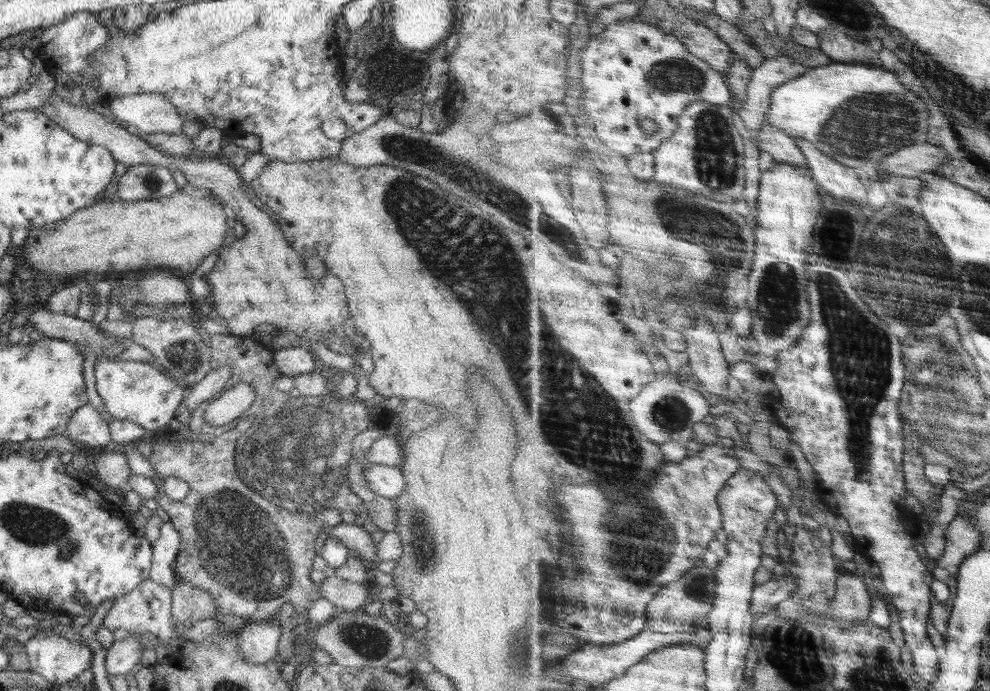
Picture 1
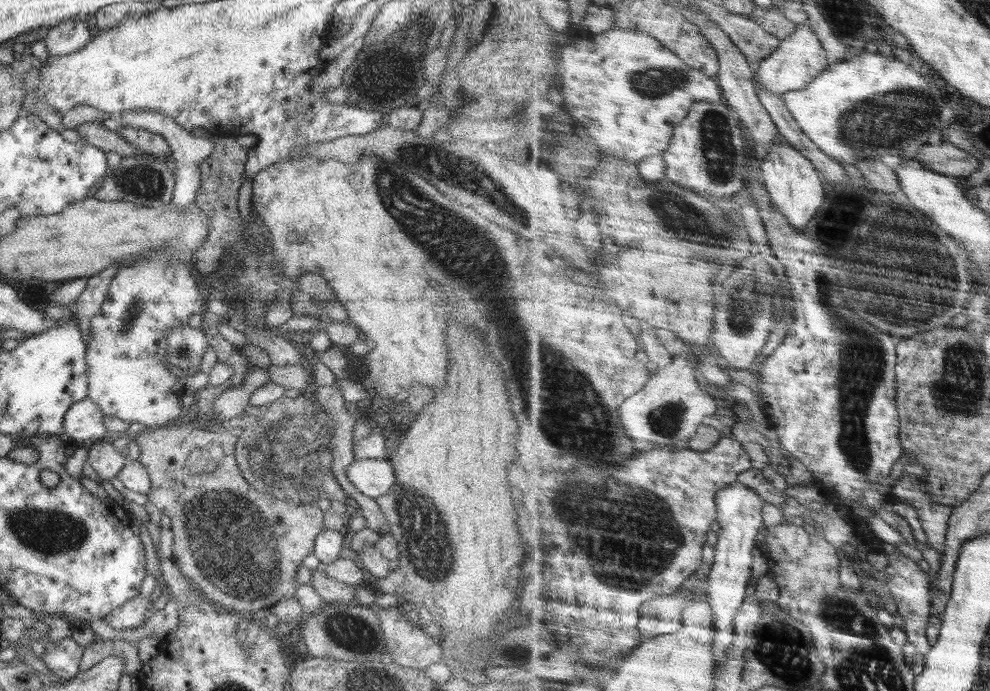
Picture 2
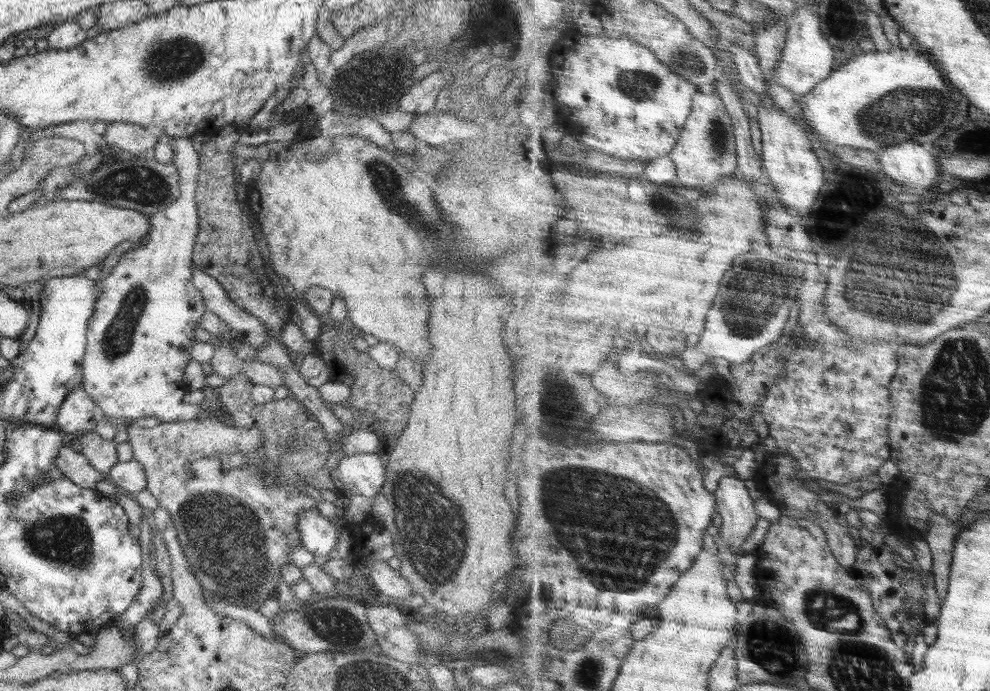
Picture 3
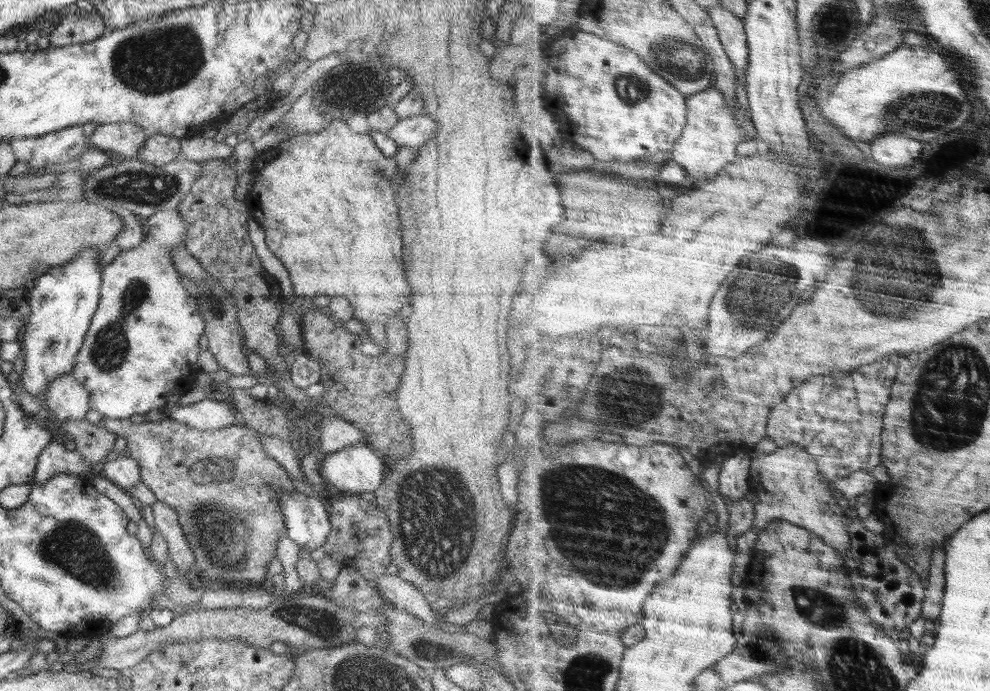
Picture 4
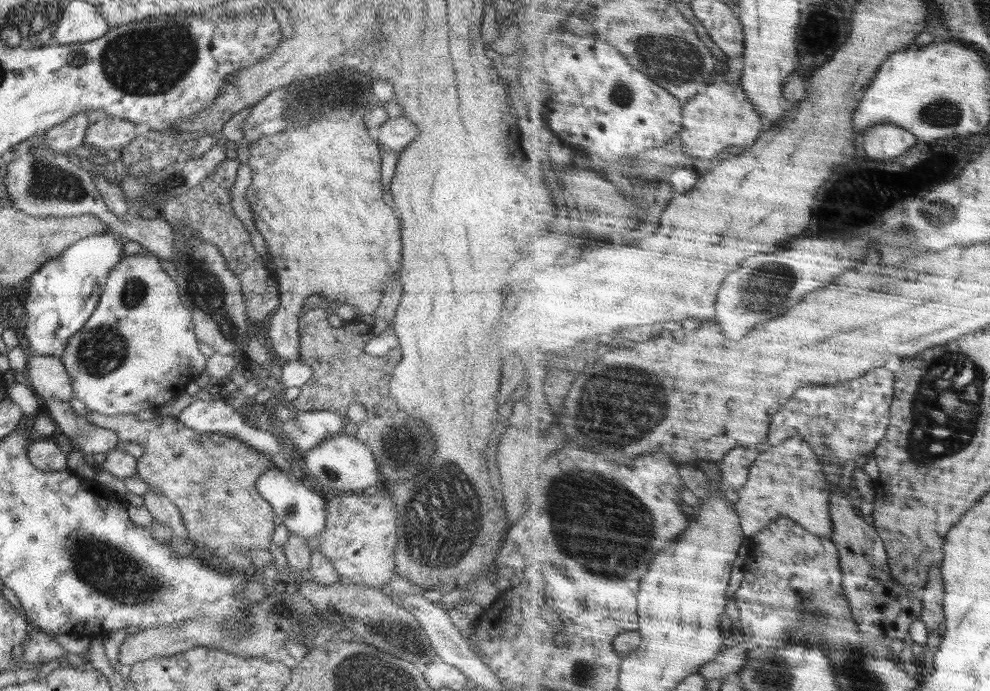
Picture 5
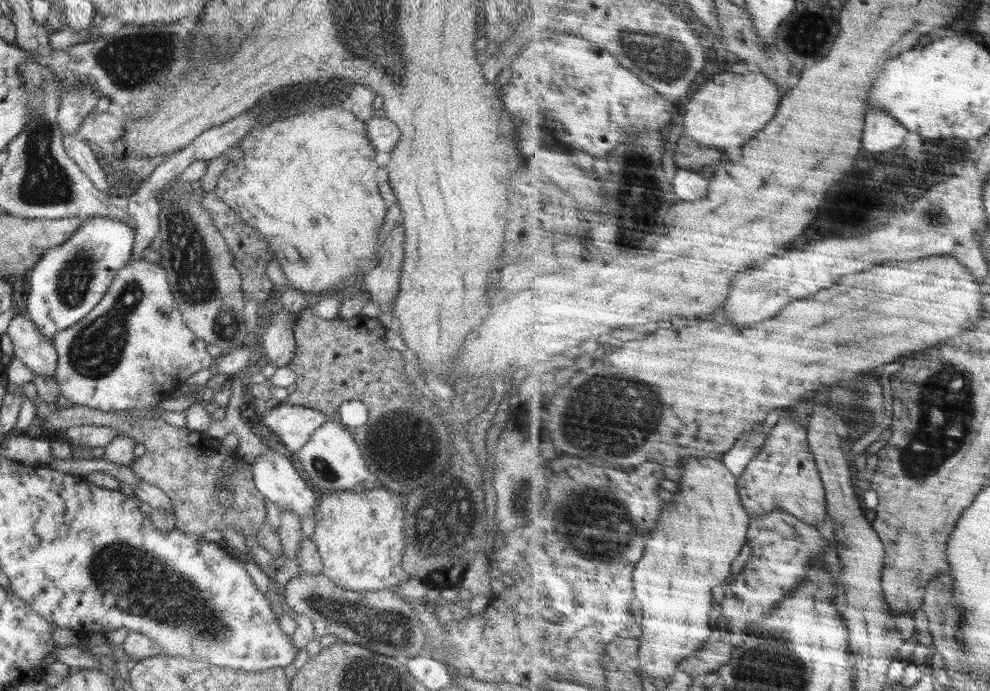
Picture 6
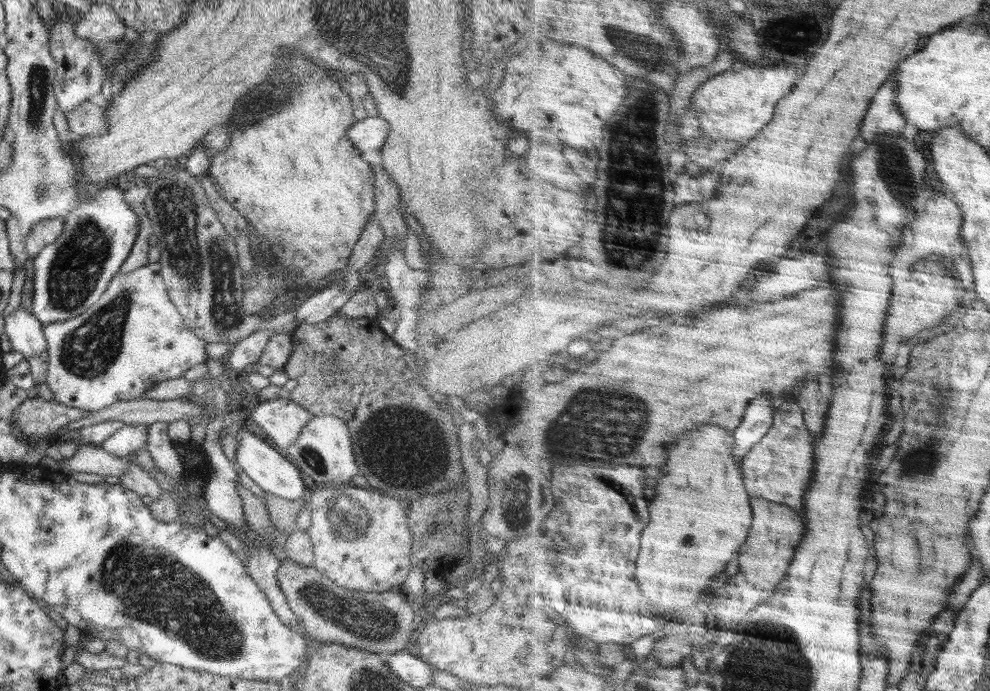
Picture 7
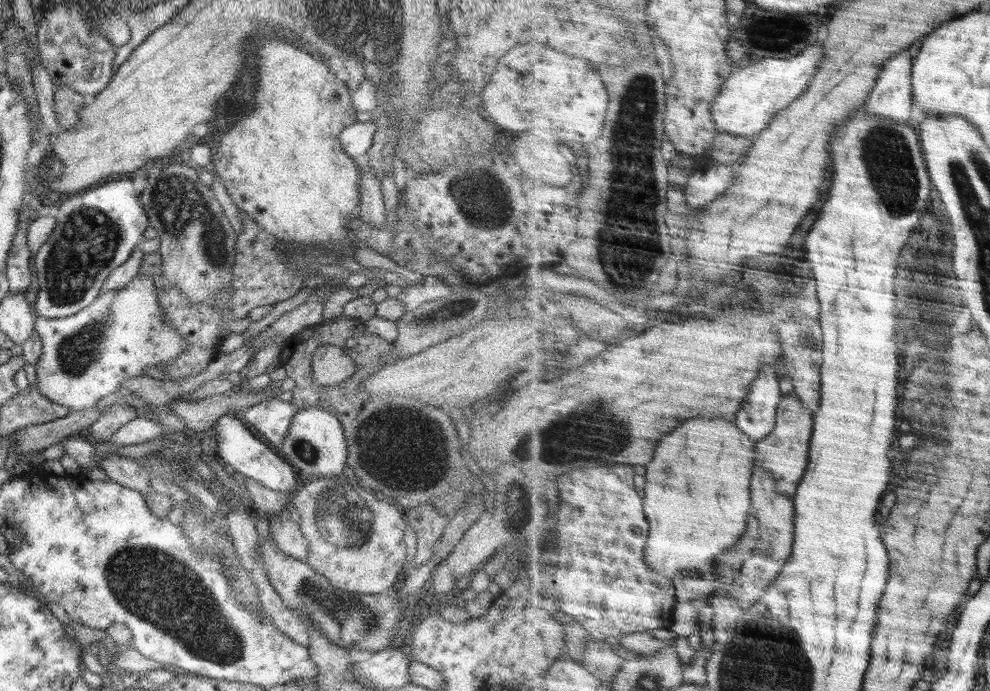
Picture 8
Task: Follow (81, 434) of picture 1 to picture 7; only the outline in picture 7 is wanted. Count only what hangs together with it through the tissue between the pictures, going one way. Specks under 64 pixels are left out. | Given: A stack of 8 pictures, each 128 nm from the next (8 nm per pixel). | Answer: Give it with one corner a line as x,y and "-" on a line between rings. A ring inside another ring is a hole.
18,307
3,317
4,332
12,344
12,349
28,360
34,355
47,352
47,342
43,324
31,313

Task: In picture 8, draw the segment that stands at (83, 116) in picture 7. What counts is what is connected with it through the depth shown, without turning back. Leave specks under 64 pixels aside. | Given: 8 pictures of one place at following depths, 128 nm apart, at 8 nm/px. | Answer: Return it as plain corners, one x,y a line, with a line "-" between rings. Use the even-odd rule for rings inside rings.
65,86
55,87
54,113
60,121
60,126
70,130
78,126
80,110
84,108
84,95

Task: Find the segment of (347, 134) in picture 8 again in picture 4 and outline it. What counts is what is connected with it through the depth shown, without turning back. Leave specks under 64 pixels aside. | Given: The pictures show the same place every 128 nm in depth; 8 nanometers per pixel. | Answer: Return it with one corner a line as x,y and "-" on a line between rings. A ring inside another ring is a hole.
428,114
398,120
388,137
399,147
420,148
438,134
438,124

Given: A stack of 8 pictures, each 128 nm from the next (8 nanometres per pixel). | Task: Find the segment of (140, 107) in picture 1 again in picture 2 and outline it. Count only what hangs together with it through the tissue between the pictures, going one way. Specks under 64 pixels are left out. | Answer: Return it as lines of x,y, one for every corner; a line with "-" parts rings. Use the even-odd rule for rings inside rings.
128,111
128,113
120,113
119,117
116,117
123,126
132,126
138,130
146,130
154,134
158,134
166,140
166,143
170,145
170,159
173,160
176,165
175,188
173,190
173,197
171,203
178,210
195,209
195,196
201,184
200,163
206,160
212,152
214,152
214,135
200,134
186,131
180,127
180,124
172,117
166,117
162,113
154,111

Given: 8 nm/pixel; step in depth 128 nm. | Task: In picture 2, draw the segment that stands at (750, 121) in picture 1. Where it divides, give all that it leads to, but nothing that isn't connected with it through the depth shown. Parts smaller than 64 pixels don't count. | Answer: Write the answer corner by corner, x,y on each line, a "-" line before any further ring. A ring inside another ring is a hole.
811,23
799,24
798,28
794,34
783,39
781,47
774,54
757,65
761,85
770,92
784,95
792,90
804,90
831,67
827,48

